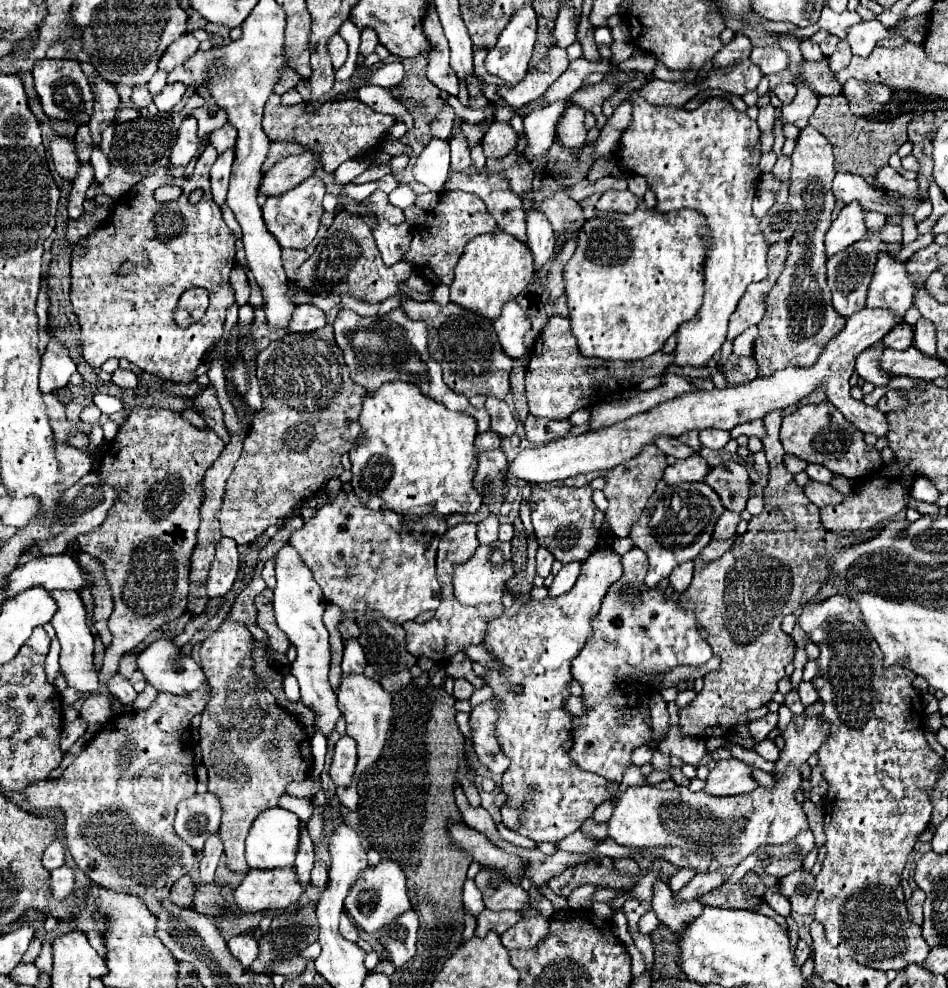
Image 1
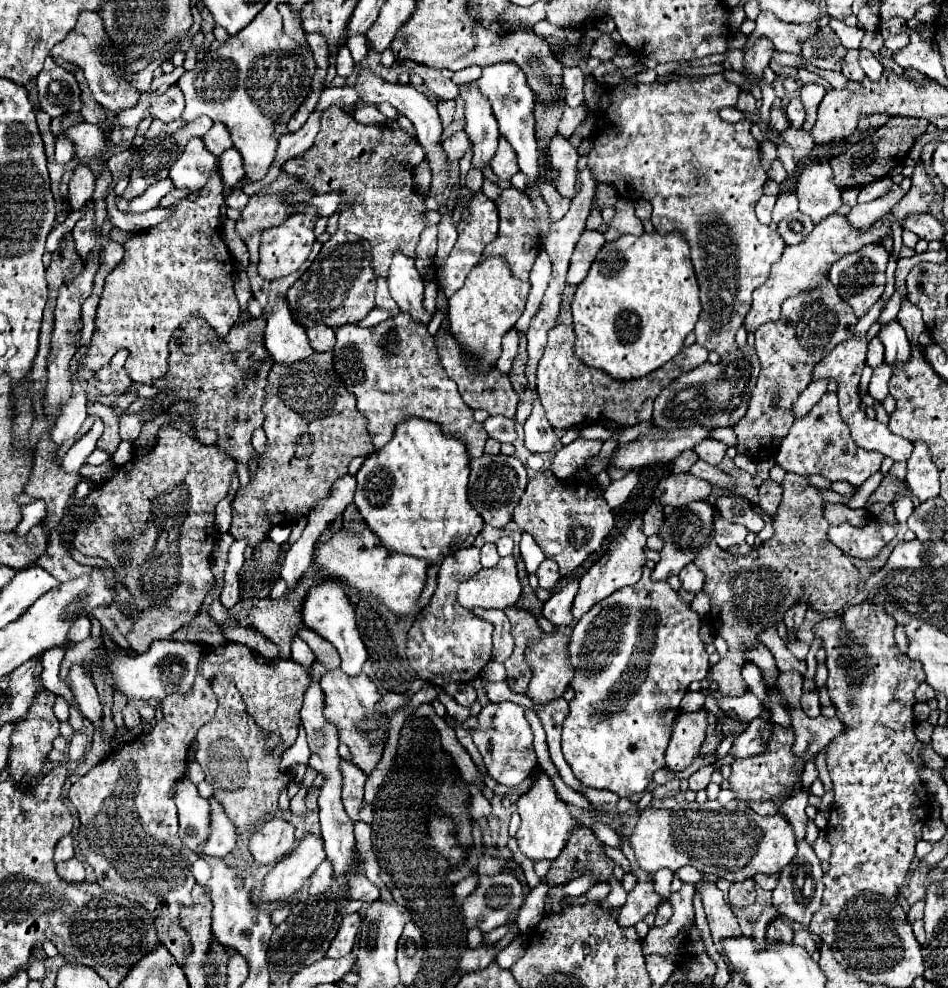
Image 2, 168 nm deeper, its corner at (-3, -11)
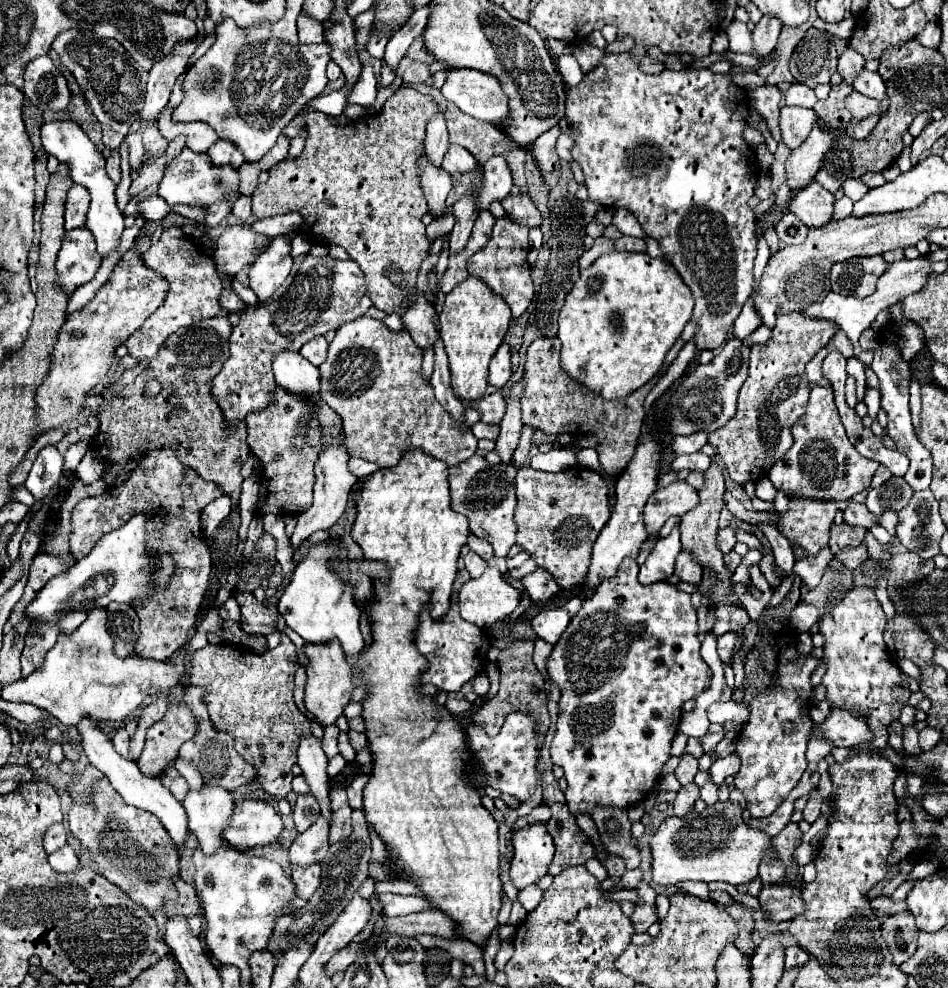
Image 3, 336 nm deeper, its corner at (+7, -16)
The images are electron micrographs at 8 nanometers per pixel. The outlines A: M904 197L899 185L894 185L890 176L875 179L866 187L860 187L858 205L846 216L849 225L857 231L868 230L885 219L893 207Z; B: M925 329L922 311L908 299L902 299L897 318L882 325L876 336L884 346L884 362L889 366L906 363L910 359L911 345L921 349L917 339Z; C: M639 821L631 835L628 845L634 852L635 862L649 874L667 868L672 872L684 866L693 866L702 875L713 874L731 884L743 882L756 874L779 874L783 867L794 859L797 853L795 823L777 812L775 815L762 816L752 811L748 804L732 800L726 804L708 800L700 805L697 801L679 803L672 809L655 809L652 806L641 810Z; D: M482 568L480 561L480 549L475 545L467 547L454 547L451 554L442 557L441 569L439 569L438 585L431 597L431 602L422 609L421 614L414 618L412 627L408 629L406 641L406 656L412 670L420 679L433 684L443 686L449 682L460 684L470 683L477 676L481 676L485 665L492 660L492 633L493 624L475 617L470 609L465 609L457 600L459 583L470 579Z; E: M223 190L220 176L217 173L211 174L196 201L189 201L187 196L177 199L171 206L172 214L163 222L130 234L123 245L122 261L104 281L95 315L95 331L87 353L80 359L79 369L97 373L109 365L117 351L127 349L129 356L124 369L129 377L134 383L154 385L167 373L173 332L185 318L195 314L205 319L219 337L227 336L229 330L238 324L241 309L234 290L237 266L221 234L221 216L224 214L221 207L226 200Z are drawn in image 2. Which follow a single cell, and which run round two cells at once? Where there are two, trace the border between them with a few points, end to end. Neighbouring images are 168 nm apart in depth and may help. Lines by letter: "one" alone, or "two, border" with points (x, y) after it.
A: two, border (894, 186), (885, 194), (858, 204)
B: two, border (897, 319), (905, 332), (911, 344)
C: one
D: one
E: one

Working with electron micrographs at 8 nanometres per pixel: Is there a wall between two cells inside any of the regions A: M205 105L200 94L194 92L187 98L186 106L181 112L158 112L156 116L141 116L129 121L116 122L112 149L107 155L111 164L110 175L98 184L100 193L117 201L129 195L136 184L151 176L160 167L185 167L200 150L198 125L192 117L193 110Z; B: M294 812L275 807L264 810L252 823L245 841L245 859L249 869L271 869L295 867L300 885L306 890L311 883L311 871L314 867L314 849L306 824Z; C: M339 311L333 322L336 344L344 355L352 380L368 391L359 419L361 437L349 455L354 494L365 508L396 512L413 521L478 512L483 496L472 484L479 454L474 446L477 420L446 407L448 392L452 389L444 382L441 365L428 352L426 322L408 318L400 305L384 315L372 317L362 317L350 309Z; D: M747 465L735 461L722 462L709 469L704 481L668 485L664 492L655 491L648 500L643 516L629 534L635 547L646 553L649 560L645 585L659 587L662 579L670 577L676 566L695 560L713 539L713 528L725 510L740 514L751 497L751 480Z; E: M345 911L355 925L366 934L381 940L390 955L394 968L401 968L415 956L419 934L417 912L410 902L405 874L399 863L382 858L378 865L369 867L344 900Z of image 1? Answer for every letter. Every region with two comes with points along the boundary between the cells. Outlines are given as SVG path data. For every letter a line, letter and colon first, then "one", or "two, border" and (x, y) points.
A: two, border (191, 116), (185, 118), (178, 128), (175, 144), (169, 153), (169, 162), (171, 164)
B: two, border (300, 821), (298, 825), (298, 846), (294, 859), (295, 866)
C: two, border (368, 393), (375, 392), (388, 381), (408, 381), (425, 395), (445, 406)
D: two, border (702, 481), (715, 492), (725, 509)
E: two, border (413, 907), (405, 911), (381, 933), (381, 940)

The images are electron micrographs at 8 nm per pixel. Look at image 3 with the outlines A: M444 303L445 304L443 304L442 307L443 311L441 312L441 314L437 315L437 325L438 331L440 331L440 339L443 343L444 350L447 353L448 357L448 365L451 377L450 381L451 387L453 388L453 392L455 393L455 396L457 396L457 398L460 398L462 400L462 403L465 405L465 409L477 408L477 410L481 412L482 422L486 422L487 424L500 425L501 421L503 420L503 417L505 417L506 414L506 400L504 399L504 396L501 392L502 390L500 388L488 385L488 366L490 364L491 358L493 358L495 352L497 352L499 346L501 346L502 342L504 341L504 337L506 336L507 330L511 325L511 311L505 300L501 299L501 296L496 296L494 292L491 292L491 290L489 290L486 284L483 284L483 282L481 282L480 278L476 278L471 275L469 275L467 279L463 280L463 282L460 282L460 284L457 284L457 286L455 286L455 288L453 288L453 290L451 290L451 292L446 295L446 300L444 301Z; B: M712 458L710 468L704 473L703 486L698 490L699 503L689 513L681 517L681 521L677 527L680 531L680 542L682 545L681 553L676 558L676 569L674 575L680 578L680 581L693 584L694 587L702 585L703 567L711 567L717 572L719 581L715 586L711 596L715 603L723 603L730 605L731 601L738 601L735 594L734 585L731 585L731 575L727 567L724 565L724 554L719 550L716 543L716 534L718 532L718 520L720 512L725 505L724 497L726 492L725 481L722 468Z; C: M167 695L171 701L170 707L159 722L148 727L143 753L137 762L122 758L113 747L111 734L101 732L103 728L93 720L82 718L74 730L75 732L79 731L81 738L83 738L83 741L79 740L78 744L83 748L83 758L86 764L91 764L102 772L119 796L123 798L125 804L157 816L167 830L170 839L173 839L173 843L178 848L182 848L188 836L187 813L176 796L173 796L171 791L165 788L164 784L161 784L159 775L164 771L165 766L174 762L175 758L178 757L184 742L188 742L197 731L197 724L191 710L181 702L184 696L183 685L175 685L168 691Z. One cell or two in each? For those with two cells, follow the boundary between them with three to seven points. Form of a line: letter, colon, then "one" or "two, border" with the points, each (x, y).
A: two, border (488, 385), (481, 397), (462, 401)
B: two, border (682, 547), (687, 549), (702, 567)
C: two, border (136, 762), (136, 766), (143, 773), (158, 777)

